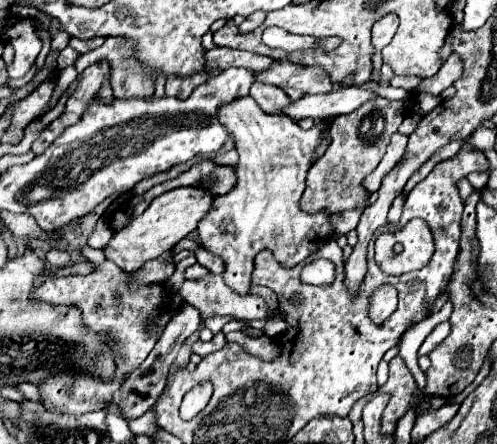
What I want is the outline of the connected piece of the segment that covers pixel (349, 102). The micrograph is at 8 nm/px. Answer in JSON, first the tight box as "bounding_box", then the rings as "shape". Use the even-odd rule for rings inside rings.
{"bounding_box":[282,87,376,121],"shape":[[[358,87],[334,89],[332,93],[310,95],[310,97],[302,97],[297,101],[292,101],[282,109],[282,113],[294,121],[300,121],[306,117],[312,117],[312,119],[324,119],[328,115],[336,117],[336,115],[352,113],[362,103],[366,103],[368,99],[374,99],[374,97],[376,97],[374,93],[370,93],[366,89],[358,89]]]}

